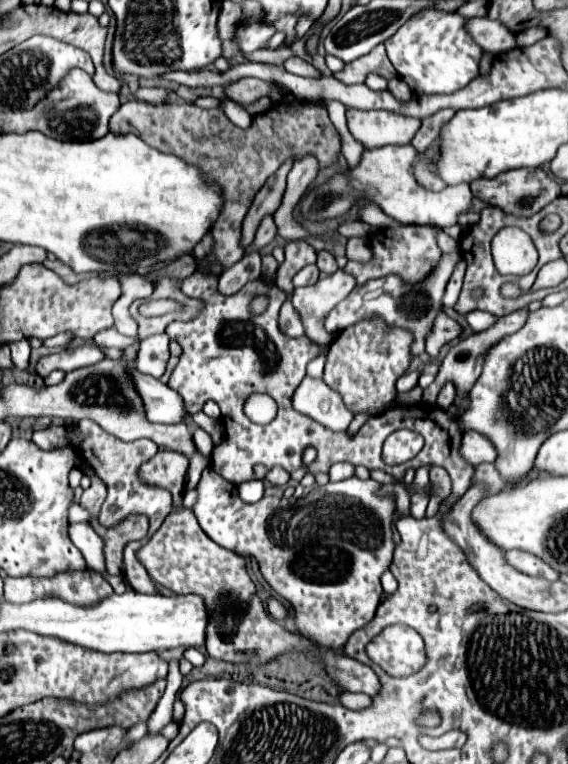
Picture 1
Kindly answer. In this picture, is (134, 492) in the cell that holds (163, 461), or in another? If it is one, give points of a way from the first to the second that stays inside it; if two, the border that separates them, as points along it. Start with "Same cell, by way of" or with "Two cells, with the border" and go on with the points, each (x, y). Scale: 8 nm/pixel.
Two cells, with the border (160, 451), (139, 467), (137, 471), (138, 482), (148, 485), (150, 488), (169, 490), (174, 510)

